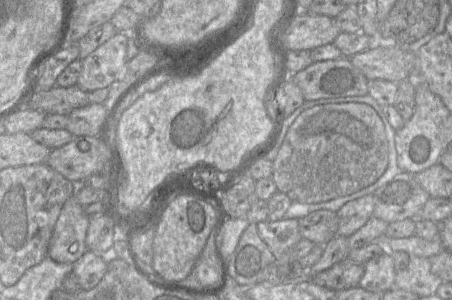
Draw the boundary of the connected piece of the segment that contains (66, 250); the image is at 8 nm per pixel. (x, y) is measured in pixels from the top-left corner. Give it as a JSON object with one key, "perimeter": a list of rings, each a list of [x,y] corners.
{"perimeter":[[[71,195],[64,203],[48,246],[48,255],[56,262],[73,264],[88,250],[86,235],[90,217]]]}

